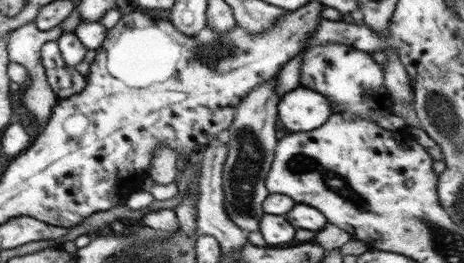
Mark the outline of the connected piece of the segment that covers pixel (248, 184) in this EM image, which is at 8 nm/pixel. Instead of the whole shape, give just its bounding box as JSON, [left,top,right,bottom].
[222,77,280,234]

